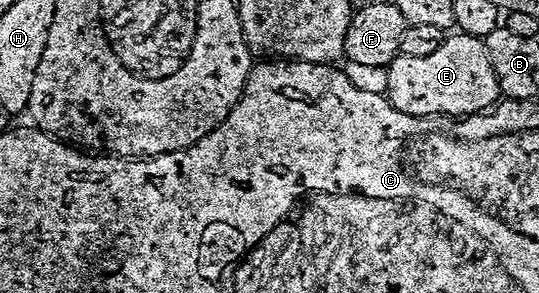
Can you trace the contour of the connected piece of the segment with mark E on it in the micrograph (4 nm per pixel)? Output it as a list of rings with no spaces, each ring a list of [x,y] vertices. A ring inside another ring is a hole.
[[[451,35],[433,54],[421,58],[398,55],[387,65],[389,86],[385,95],[394,108],[414,116],[466,118],[486,113],[500,99],[497,74],[489,62],[486,43],[478,36]]]

